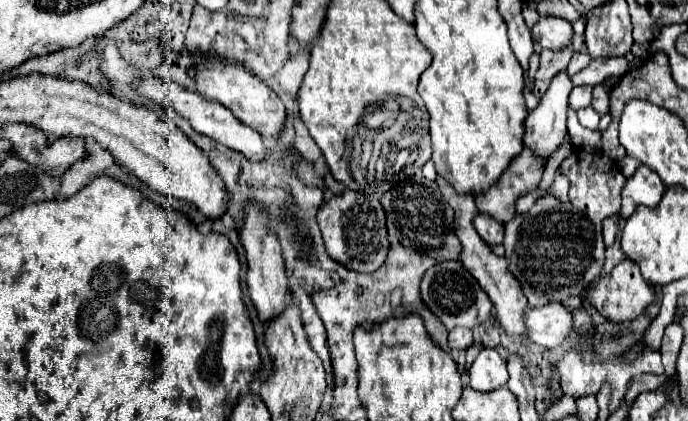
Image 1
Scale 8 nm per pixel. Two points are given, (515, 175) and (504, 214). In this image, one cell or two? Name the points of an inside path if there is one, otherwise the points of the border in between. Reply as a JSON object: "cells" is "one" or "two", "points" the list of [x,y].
{"cells":"one","points":[[506,192]]}

